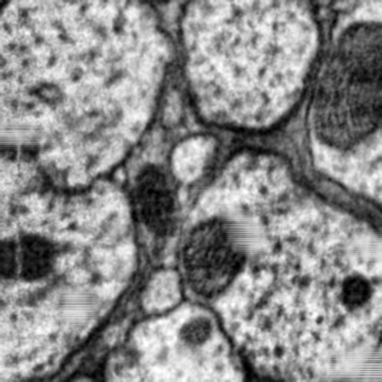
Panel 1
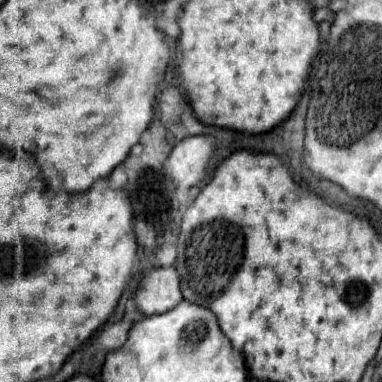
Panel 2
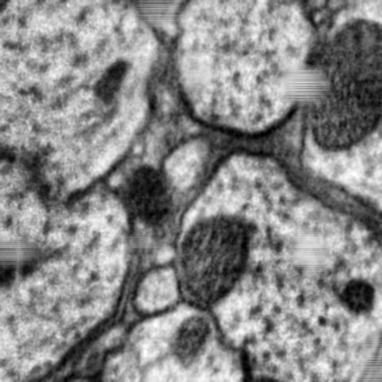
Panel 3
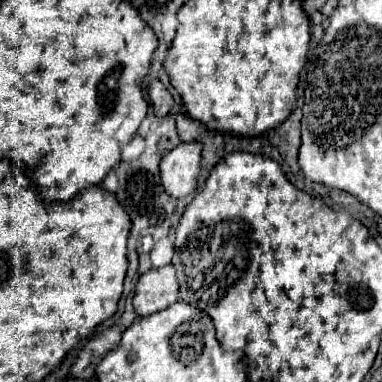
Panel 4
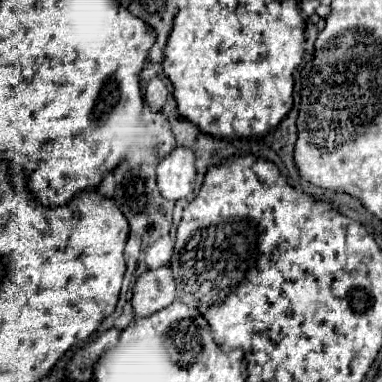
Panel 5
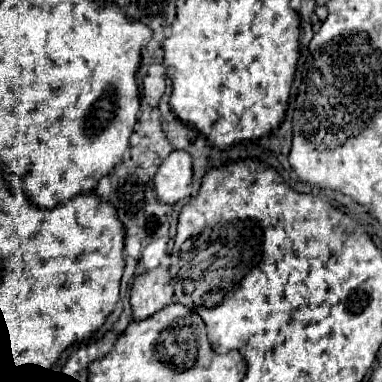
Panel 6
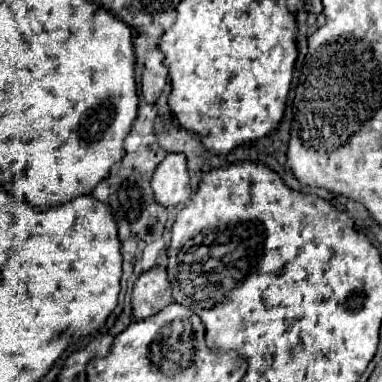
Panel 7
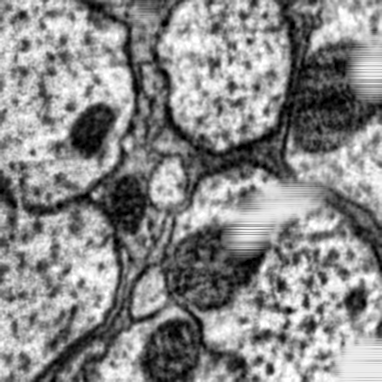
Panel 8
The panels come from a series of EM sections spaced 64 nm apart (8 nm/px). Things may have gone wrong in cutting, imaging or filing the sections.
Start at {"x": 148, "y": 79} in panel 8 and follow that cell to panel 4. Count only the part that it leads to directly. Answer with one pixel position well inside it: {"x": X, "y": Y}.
{"x": 161, "y": 100}

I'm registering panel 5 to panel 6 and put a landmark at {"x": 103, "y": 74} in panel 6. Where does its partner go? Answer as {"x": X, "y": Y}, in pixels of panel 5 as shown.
{"x": 103, "y": 74}

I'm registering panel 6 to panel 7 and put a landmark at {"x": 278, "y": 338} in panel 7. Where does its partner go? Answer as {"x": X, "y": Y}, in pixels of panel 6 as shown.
{"x": 278, "y": 338}

